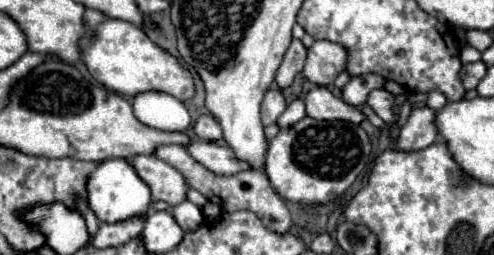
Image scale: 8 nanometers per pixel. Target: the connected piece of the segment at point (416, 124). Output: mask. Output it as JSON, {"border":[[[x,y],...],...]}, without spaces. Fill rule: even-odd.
{"border":[[[413,108],[407,124],[401,128],[397,150],[411,152],[411,150],[423,150],[431,146],[437,140],[437,128],[433,122],[435,112],[431,108]]]}

